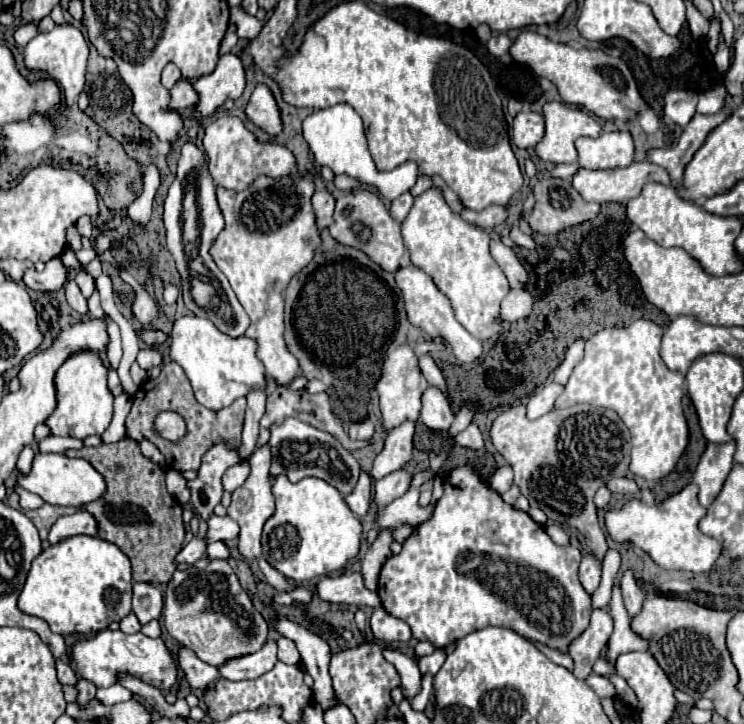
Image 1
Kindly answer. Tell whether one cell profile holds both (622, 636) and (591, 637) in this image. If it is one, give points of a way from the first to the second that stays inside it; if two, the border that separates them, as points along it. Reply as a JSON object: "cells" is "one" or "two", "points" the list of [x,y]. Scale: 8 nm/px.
{"cells":"two","points":[[607,648],[608,641],[610,640],[610,636],[613,632],[613,618],[612,616],[610,616],[609,609]]}

